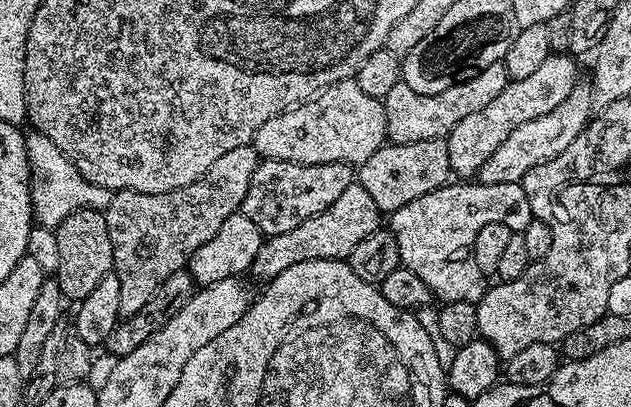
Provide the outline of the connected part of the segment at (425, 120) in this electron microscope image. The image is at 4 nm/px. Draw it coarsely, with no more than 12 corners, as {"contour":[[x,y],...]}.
{"contour":[[507,67],[437,94],[400,82],[382,99],[388,141],[446,137],[505,90]]}

